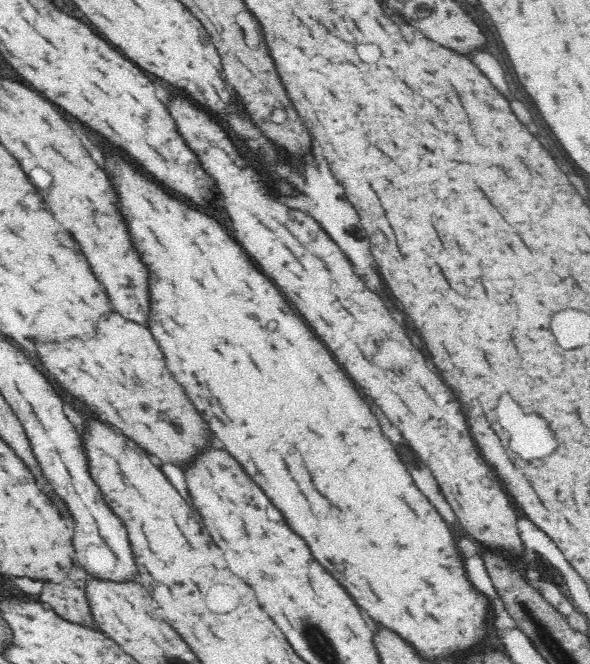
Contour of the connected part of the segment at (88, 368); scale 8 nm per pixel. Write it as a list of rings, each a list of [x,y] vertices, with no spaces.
[[[110,312],[106,318],[98,324],[99,330],[94,332],[94,336],[86,338],[86,340],[70,338],[64,344],[60,344],[60,342],[36,343],[35,341],[38,356],[44,364],[44,368],[68,392],[82,398],[88,406],[96,406],[102,414],[106,414],[106,420],[112,426],[120,428],[128,438],[138,442],[144,450],[148,450],[150,454],[156,454],[164,462],[182,466],[194,454],[198,454],[198,450],[202,450],[204,446],[210,444],[210,440],[206,438],[206,436],[212,436],[210,428],[198,416],[198,410],[194,410],[194,406],[186,398],[184,390],[178,386],[178,382],[166,370],[164,356],[162,356],[156,340],[152,338],[150,330],[136,322],[122,318],[118,312]]]

